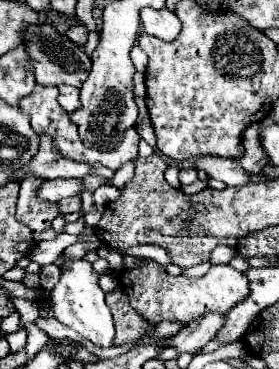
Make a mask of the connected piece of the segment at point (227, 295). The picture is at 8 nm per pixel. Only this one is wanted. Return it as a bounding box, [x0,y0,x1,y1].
[120,261,250,325]

